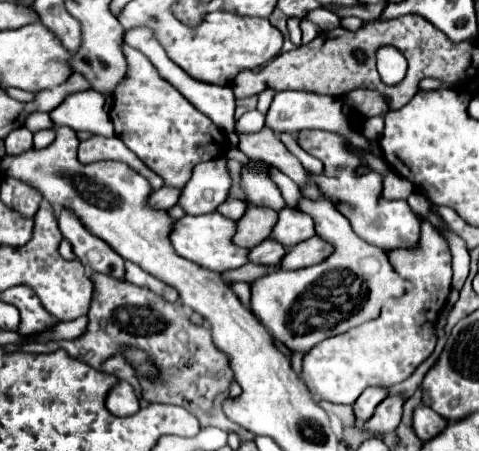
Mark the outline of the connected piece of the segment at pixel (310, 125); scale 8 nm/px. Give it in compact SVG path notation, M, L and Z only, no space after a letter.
M278 92L274 96L274 102L266 114L266 126L270 126L270 130L274 130L276 134L296 134L302 130L326 130L326 132L334 132L334 134L342 134L342 138L350 140L354 146L370 150L376 156L382 156L378 148L370 148L368 140L354 128L350 128L350 120L342 112L344 98L332 98L332 96L324 96L320 94L312 94L312 92Z

